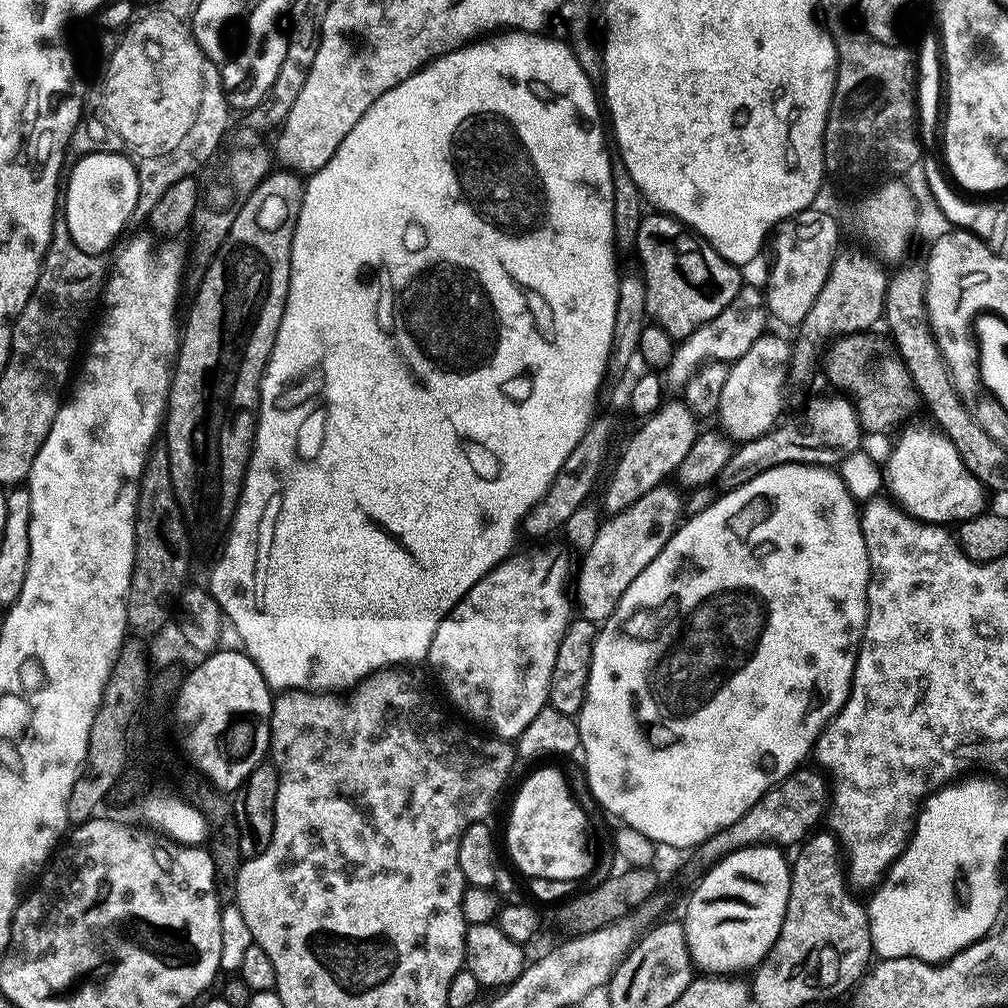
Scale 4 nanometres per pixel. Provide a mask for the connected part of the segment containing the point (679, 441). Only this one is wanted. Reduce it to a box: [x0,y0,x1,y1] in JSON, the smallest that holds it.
[604,402,698,513]

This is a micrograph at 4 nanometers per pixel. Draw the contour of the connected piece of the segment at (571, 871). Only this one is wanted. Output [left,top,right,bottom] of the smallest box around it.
[508,767,594,882]

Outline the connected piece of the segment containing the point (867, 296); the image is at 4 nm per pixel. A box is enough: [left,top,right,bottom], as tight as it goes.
[798,251,889,342]

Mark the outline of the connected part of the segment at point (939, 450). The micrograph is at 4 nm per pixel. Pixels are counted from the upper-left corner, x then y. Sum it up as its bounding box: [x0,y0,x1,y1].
[886,428,986,526]

